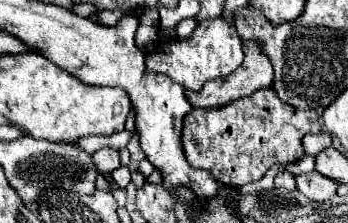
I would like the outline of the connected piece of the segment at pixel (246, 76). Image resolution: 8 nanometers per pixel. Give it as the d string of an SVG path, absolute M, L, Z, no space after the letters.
M243 40L243 52L245 52L245 62L241 64L241 68L237 68L237 72L231 72L225 78L209 80L199 92L193 92L193 90L185 92L189 96L189 102L193 104L193 108L219 108L219 106L229 104L231 100L249 96L255 90L269 88L273 84L273 80L275 80L273 64L271 64L269 56L265 56L265 52L261 48L261 42L257 42L257 40Z

